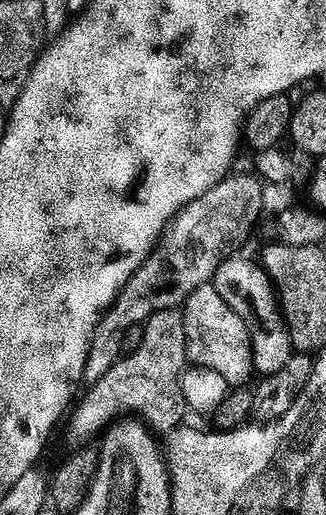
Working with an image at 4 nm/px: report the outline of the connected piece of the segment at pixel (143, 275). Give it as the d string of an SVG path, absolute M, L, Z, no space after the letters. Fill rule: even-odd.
M229 174L175 215L150 257L122 286L121 292L98 319L82 371L87 386L98 381L121 356L119 342L123 340L125 330L134 324L143 324L148 316L160 309L181 306L194 289L213 278L220 262L237 250L234 248L247 237L261 215L264 190L257 174Z

